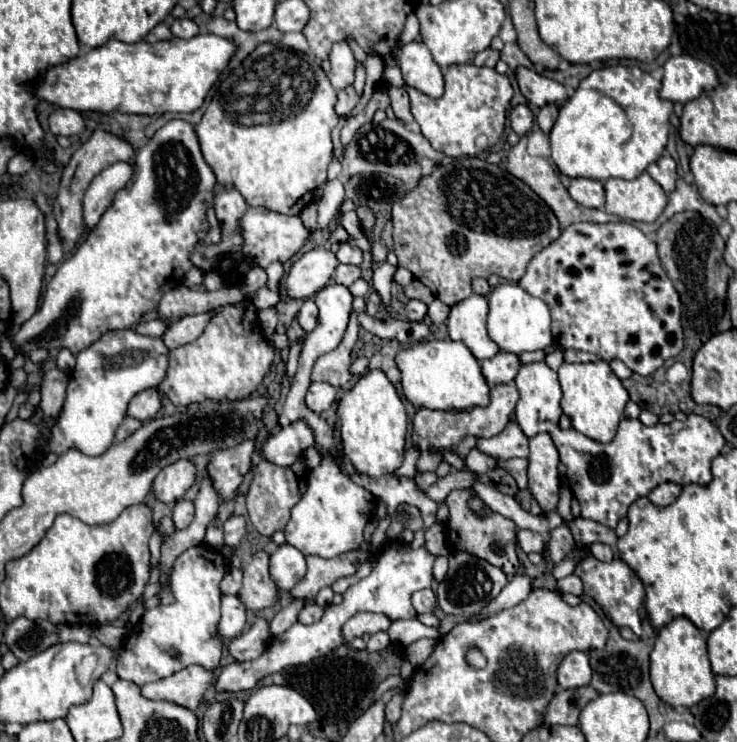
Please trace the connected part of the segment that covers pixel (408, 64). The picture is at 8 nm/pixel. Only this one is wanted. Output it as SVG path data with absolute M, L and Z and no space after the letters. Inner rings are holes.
M411 41L401 45L399 67L405 79L405 85L439 99L443 95L443 73L441 67L433 61L429 49L421 41Z

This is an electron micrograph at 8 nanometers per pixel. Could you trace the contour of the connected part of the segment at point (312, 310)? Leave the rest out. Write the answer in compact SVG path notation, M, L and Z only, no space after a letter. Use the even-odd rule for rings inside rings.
M305 299L305 301L303 301L303 307L301 307L297 319L299 319L299 325L301 325L307 333L313 331L313 327L317 327L317 305L313 303L313 299Z

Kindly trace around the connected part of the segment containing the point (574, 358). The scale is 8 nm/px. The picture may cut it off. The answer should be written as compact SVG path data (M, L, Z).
M567 349L565 351L565 361L567 363L589 363L589 361L597 361L599 357L593 353L583 353L583 351L575 351L575 349Z

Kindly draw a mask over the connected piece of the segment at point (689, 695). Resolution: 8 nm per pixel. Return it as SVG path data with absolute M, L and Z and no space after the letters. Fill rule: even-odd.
M677 617L659 631L651 651L651 683L655 693L671 707L693 707L713 695L715 679L707 657L707 641L689 619Z

